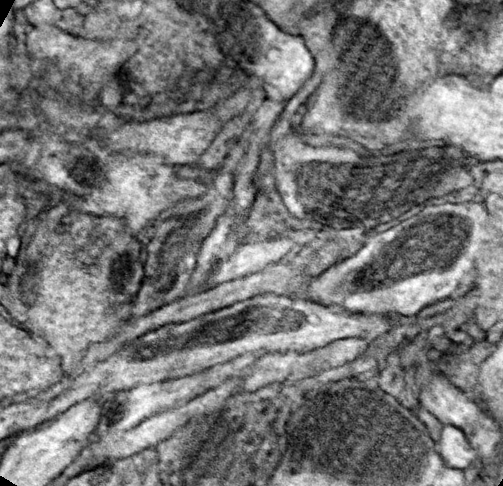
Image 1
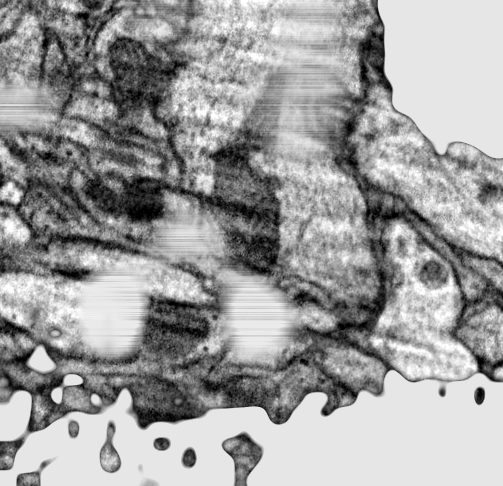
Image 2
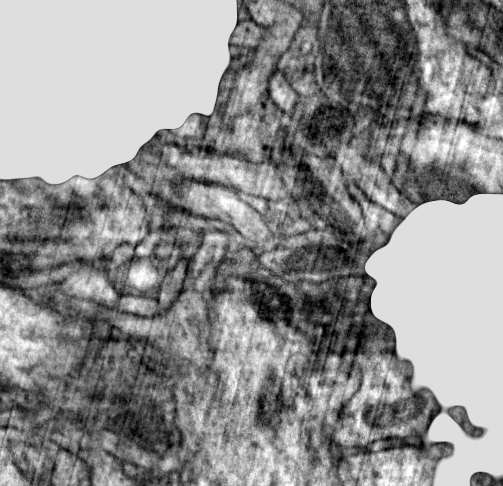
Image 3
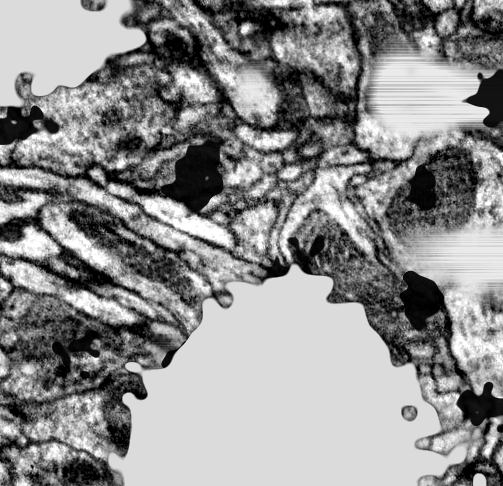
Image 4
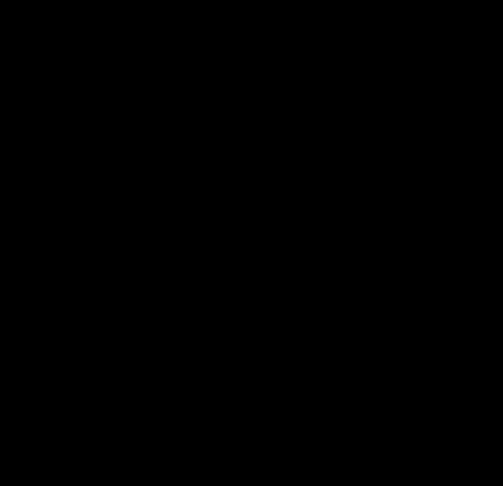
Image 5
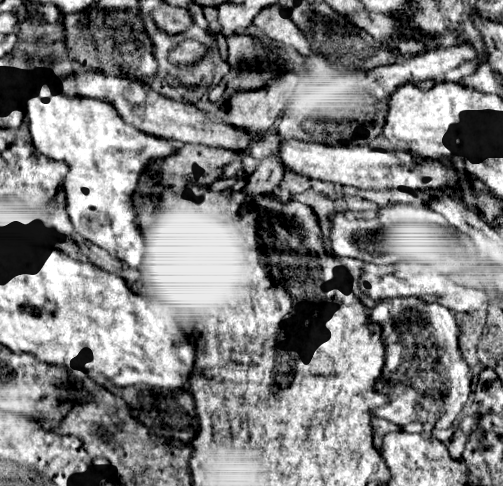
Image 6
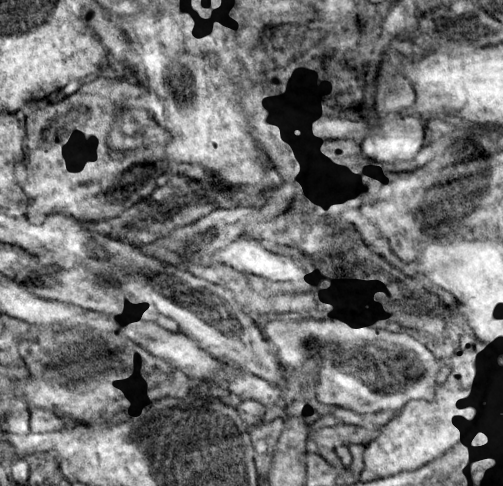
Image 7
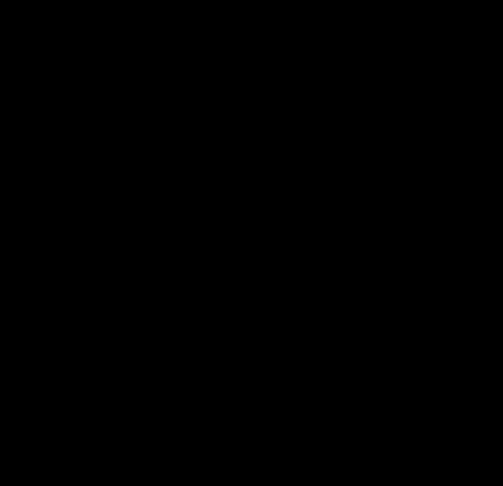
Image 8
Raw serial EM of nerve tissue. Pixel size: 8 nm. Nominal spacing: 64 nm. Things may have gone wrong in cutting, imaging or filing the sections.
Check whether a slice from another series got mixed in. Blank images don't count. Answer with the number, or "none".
none

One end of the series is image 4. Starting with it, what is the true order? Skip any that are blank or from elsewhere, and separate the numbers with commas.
4, 1, 7, 3, 6, 2

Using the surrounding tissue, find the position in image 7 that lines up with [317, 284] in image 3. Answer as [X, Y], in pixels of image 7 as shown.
[177, 224]

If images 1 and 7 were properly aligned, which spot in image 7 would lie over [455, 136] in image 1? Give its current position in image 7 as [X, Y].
[474, 300]

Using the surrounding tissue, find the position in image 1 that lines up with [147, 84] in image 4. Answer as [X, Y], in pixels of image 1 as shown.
[89, 213]

